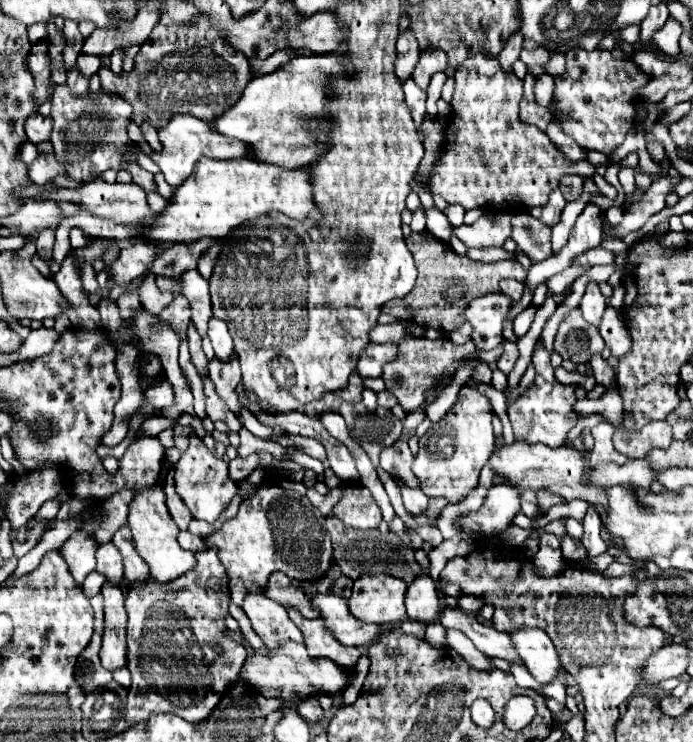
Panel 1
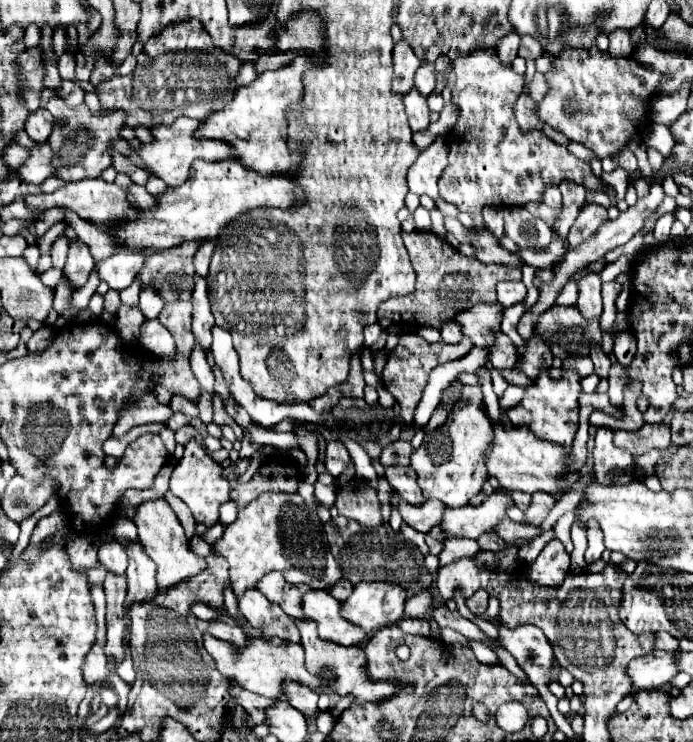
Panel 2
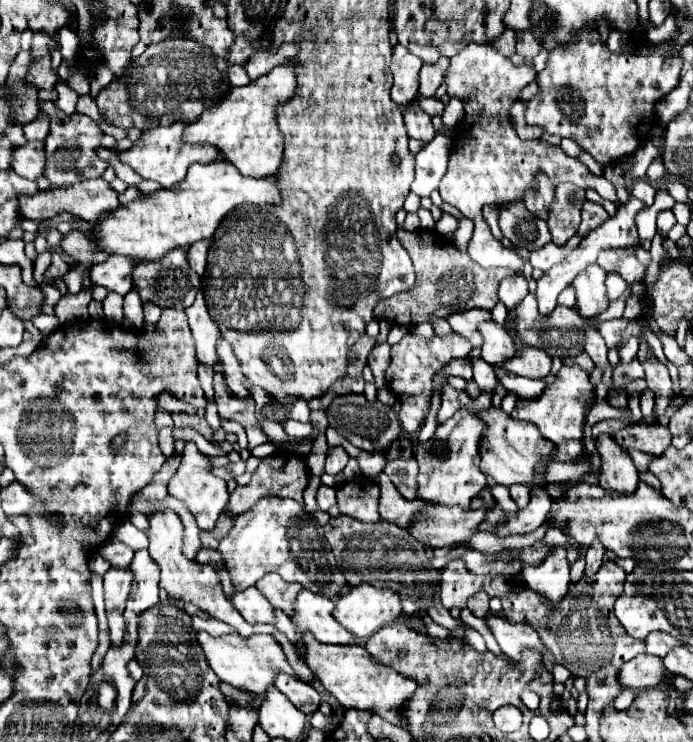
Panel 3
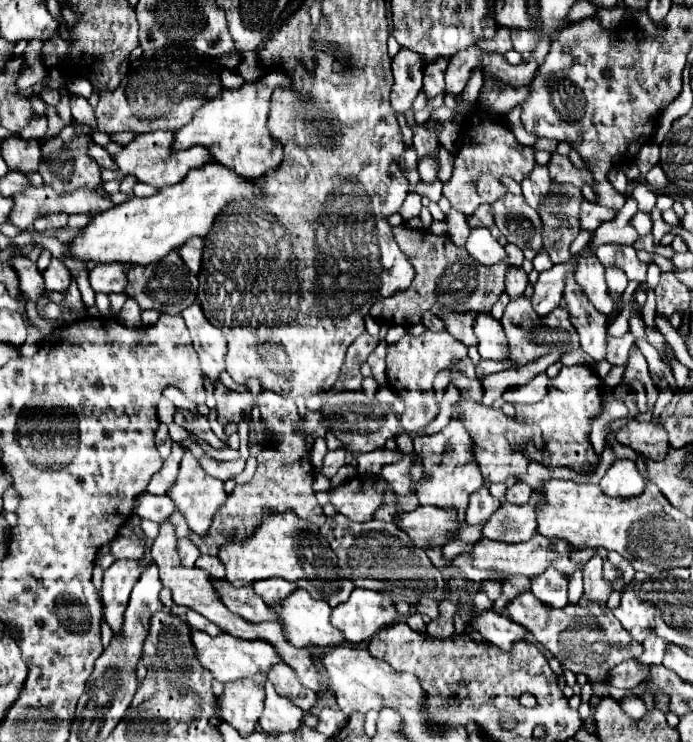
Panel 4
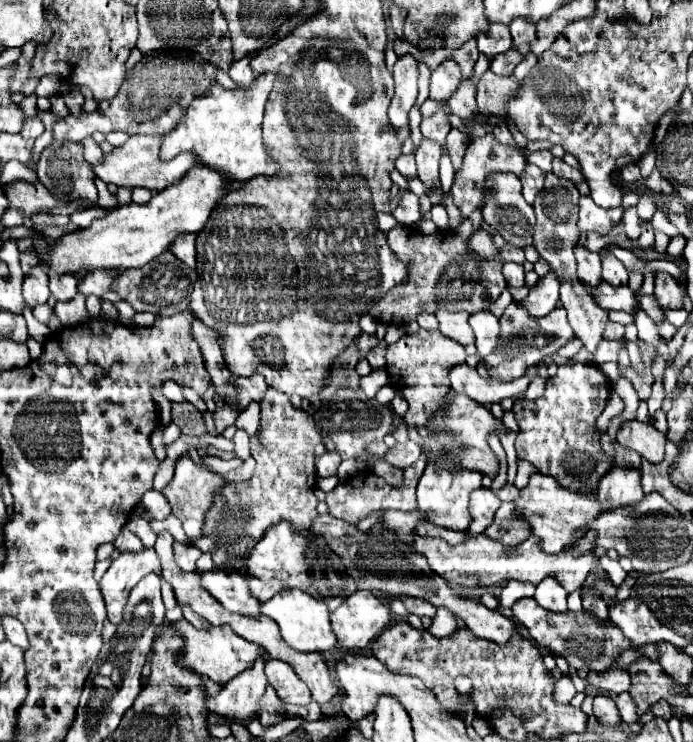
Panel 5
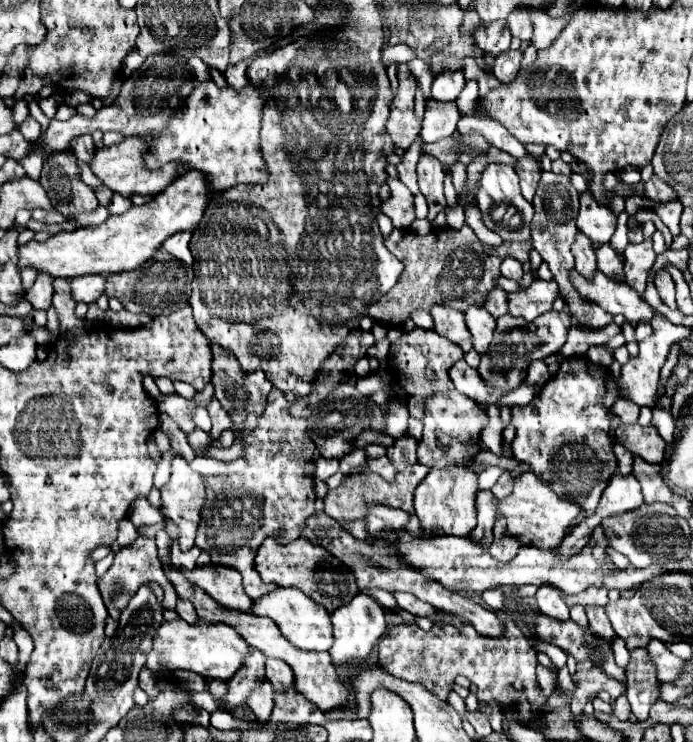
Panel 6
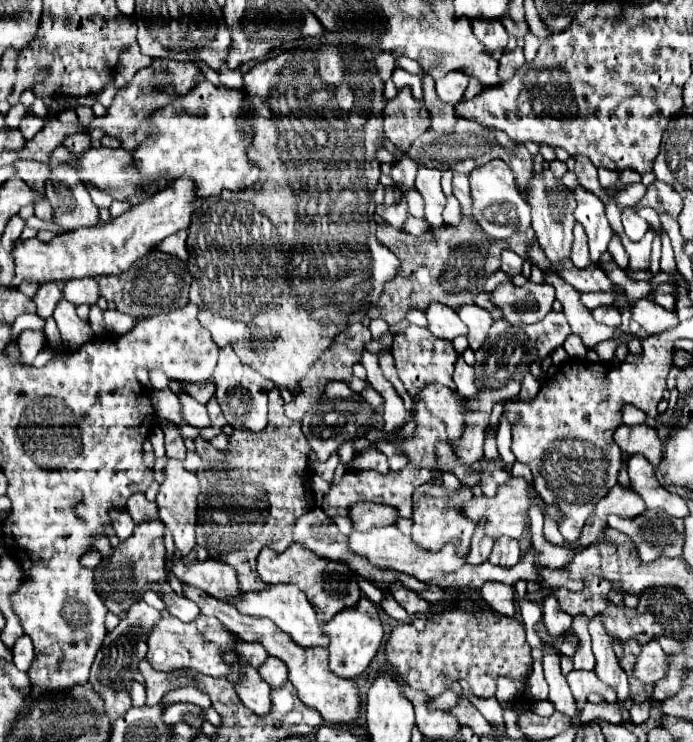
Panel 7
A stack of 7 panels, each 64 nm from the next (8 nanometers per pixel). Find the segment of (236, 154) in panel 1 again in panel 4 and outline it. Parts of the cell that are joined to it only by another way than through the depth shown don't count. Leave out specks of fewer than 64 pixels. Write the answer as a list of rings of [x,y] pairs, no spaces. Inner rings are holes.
[[[156,130],[148,134],[136,134],[136,138],[120,154],[114,156],[114,160],[120,166],[120,170],[116,172],[116,180],[122,180],[126,174],[132,174],[138,178],[138,182],[146,182],[154,188],[164,188],[164,186],[172,186],[180,182],[190,168],[208,164],[212,156],[208,148],[204,146],[192,146],[192,148],[178,150],[174,148],[174,132]]]

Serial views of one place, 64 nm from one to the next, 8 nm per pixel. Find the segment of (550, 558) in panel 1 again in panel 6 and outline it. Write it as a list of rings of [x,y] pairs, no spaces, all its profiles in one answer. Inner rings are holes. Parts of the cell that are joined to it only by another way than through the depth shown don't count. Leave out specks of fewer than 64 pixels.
[[[544,584],[536,592],[536,606],[546,616],[556,616],[560,620],[568,620],[568,606],[562,598],[562,592],[550,584]]]

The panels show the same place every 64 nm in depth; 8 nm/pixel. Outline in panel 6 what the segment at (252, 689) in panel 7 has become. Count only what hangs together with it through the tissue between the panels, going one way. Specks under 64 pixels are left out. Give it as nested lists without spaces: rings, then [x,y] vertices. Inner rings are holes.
[[[264,682],[258,690],[254,690],[250,694],[248,706],[256,714],[258,722],[262,722],[262,724],[268,722],[270,712],[272,712],[272,706],[274,706],[274,696],[276,696],[276,692],[274,692],[274,688],[268,682]]]

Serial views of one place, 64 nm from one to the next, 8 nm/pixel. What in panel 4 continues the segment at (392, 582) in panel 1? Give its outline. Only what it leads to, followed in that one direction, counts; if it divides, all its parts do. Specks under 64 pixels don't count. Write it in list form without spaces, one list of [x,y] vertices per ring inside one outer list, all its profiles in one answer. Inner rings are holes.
[[[354,588],[350,598],[332,610],[332,624],[344,632],[346,642],[360,644],[372,638],[380,628],[394,624],[396,606],[386,592]]]

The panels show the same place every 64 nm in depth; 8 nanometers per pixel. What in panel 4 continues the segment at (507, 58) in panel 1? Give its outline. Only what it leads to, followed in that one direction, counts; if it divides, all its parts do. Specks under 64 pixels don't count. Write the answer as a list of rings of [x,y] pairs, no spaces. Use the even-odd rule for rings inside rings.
[[[500,28],[500,32],[496,32],[496,36],[492,40],[484,40],[484,44],[478,44],[478,46],[484,48],[484,52],[500,52],[500,54],[506,54],[508,50],[512,50],[510,28]]]

